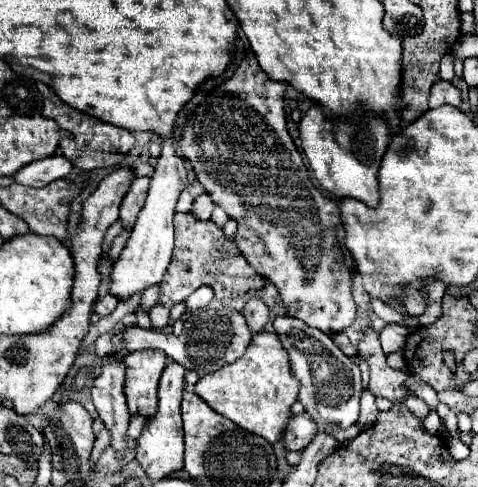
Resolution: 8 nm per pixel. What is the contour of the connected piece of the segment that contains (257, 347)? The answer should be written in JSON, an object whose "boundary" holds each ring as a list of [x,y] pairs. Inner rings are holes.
{"boundary":[[[262,331],[252,337],[252,343],[238,361],[226,365],[224,369],[218,369],[216,373],[204,375],[194,385],[194,391],[216,413],[228,417],[238,427],[260,435],[270,443],[276,443],[284,431],[284,425],[292,417],[290,407],[298,399],[298,381],[292,375],[288,353],[282,347],[278,335]]]}

